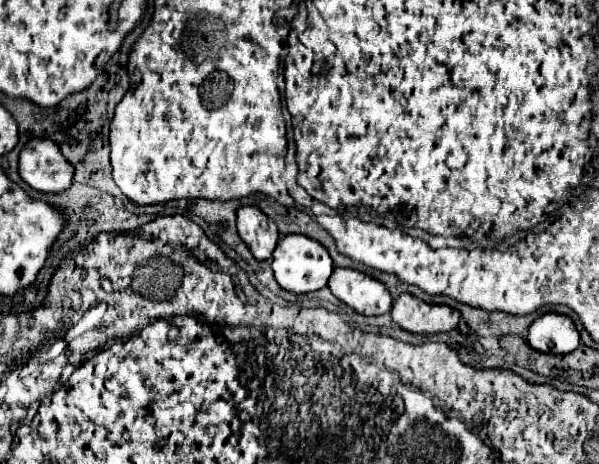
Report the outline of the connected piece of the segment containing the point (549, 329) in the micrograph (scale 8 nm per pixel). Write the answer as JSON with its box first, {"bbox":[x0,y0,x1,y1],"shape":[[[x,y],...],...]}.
{"bbox":[528,314,580,354],"shape":[[[544,314],[528,328],[528,344],[546,354],[568,354],[578,348],[580,336],[574,322],[564,314]]]}

